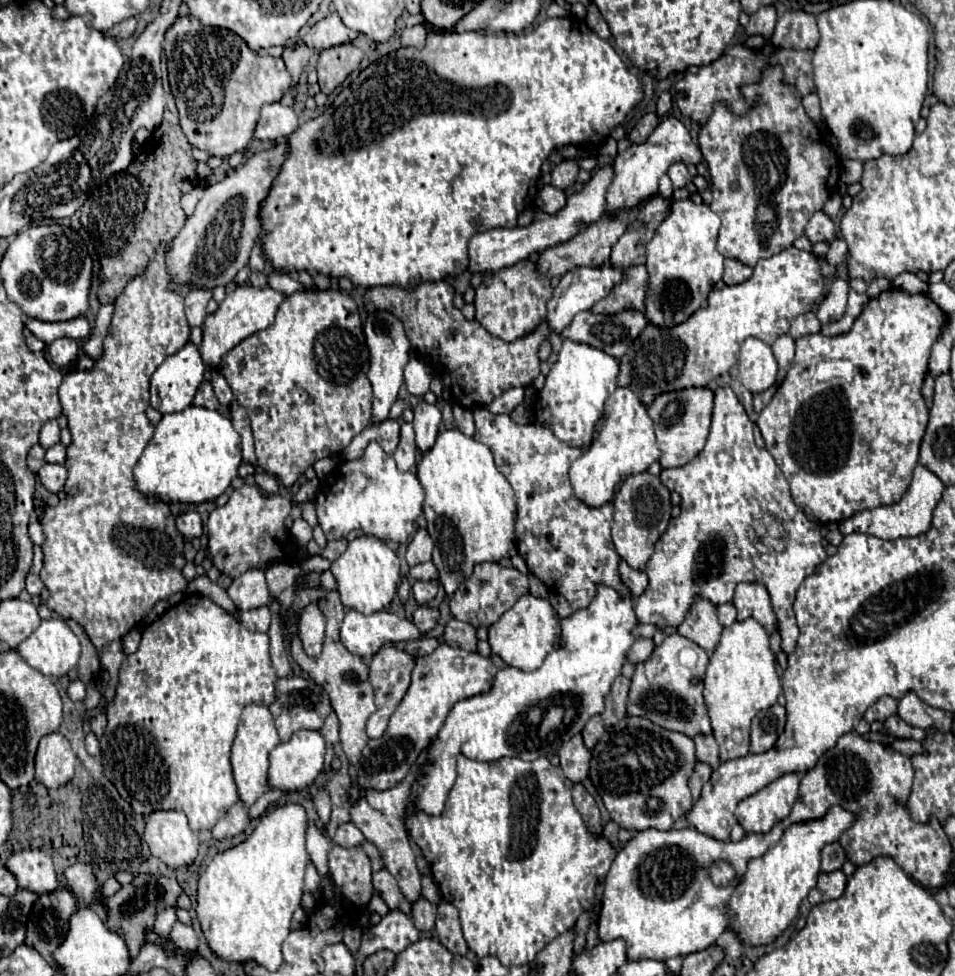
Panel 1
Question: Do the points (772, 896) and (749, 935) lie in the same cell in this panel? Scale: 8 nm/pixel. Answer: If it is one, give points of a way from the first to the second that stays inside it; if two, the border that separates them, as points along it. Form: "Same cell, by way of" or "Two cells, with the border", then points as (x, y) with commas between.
Same cell, by way of (762, 916)

